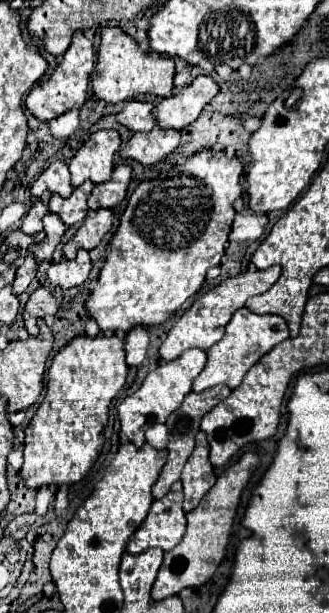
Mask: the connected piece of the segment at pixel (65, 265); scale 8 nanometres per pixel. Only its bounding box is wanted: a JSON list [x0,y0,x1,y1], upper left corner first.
[48,249,92,289]

